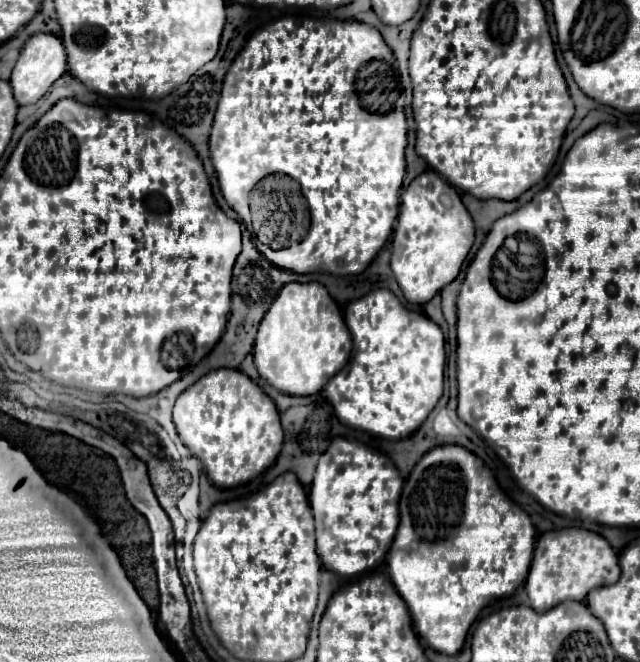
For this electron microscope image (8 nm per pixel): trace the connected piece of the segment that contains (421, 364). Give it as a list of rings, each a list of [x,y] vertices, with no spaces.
[[[376,289],[350,303],[344,311],[344,319],[354,341],[352,357],[348,365],[328,381],[324,395],[334,405],[336,417],[344,425],[370,431],[386,439],[406,439],[426,421],[444,391],[446,349],[442,329],[428,317],[408,311],[390,289]]]

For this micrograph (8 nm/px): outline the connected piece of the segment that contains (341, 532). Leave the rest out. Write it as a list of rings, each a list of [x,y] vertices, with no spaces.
[[[336,437],[330,443],[320,457],[310,489],[310,507],[316,519],[316,553],[328,571],[358,575],[382,563],[398,527],[400,491],[402,477],[386,455],[342,437]]]

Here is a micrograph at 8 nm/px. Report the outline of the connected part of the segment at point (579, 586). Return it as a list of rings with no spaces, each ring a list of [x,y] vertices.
[[[568,527],[548,531],[538,539],[532,567],[526,579],[526,593],[530,597],[530,607],[542,613],[568,599],[584,601],[592,589],[614,585],[618,577],[618,555],[602,535],[592,533],[588,529]]]

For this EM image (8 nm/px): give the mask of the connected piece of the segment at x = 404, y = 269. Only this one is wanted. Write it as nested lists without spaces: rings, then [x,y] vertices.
[[[424,171],[402,193],[400,217],[398,217],[394,237],[392,237],[392,261],[390,261],[390,265],[392,265],[394,277],[396,277],[404,297],[406,297],[406,301],[414,303],[414,305],[428,303],[444,285],[448,285],[456,279],[472,243],[474,243],[474,223],[472,223],[470,213],[462,205],[460,195],[450,193],[452,201],[450,201],[450,205],[444,205],[442,191],[448,193],[448,191],[456,191],[456,189],[450,187],[436,171]]]

